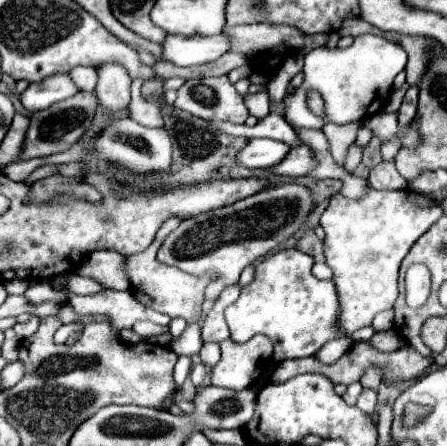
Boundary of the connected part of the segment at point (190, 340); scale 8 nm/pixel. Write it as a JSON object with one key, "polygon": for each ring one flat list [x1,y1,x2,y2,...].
{"polygon":[[189,324,187,330,183,332,183,338,171,342,171,346,173,346,173,350,175,350,177,354,183,354,183,356,191,356,191,354,199,352,201,346,203,346,199,324]]}

